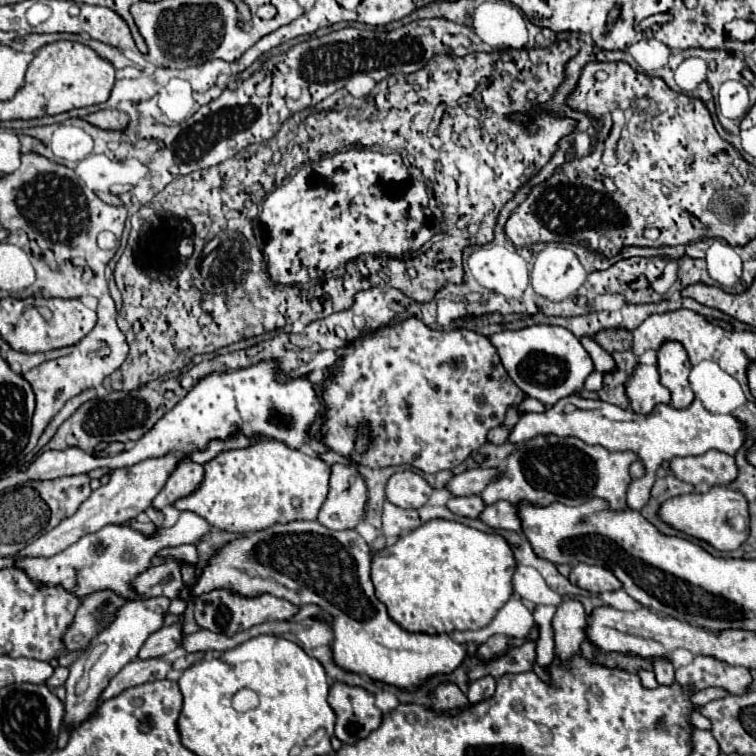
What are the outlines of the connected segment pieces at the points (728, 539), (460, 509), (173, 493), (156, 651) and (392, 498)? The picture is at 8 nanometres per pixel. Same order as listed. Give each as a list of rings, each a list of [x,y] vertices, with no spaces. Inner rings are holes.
[[[712,487],[708,493],[690,493],[668,499],[660,507],[660,517],[670,523],[674,529],[684,531],[696,539],[708,541],[718,551],[734,551],[738,549],[750,533],[750,513],[748,501],[742,493],[730,487]]]
[[[452,495],[452,497],[448,499],[446,507],[448,507],[452,513],[460,515],[460,517],[472,517],[472,519],[476,519],[476,517],[480,515],[482,507],[484,507],[484,501],[482,501],[478,495],[468,495],[468,497],[454,497],[454,495]]]
[[[182,457],[176,463],[176,469],[170,473],[166,485],[158,493],[158,499],[154,499],[156,509],[164,509],[166,505],[172,505],[176,499],[190,495],[204,477],[204,469],[200,463],[192,461],[190,457]]]
[[[180,621],[174,623],[174,625],[170,625],[170,627],[162,627],[162,629],[158,629],[156,633],[152,633],[146,639],[146,643],[142,645],[138,657],[140,659],[162,657],[162,655],[174,651],[176,647],[180,647],[182,637],[184,637],[184,633],[182,633],[182,623]]]
[[[398,471],[388,479],[386,485],[388,501],[402,509],[422,507],[432,491],[434,489],[428,485],[428,481],[414,471]]]

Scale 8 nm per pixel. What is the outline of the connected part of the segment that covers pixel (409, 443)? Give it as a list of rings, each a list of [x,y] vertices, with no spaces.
[[[410,317],[404,323],[394,323],[388,335],[374,335],[356,343],[348,351],[336,375],[318,385],[326,387],[320,397],[328,403],[328,421],[324,423],[322,437],[326,445],[346,459],[354,459],[354,435],[358,423],[370,421],[368,451],[358,455],[358,463],[366,467],[388,465],[412,465],[424,473],[438,473],[442,469],[454,469],[470,453],[478,451],[486,443],[490,429],[504,423],[506,407],[524,399],[524,393],[514,387],[514,381],[506,375],[498,353],[488,337],[468,329],[436,331],[426,327],[420,319]]]

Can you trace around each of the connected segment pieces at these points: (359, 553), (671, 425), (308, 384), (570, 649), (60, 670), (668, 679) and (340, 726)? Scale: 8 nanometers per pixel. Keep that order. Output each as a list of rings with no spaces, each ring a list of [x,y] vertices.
[[[290,521],[284,525],[274,525],[274,527],[250,533],[244,539],[232,541],[224,549],[220,549],[216,557],[210,561],[210,565],[202,569],[202,575],[196,579],[196,583],[186,585],[182,589],[182,599],[188,599],[190,595],[202,595],[218,587],[238,591],[240,595],[246,595],[246,597],[270,593],[294,605],[306,605],[306,603],[320,605],[324,611],[336,617],[334,641],[332,641],[336,665],[348,671],[364,673],[370,679],[378,679],[388,685],[396,685],[400,689],[412,691],[432,675],[454,671],[454,667],[462,663],[468,651],[466,643],[454,643],[446,633],[442,635],[408,633],[396,621],[390,619],[386,605],[378,601],[378,597],[374,595],[374,585],[370,579],[370,547],[358,535],[356,529],[332,531],[324,527],[320,521]]]
[[[572,393],[560,399],[556,405],[542,413],[524,413],[520,421],[510,429],[508,443],[522,443],[536,435],[576,437],[588,445],[602,445],[608,451],[634,451],[646,465],[646,475],[634,479],[628,489],[628,507],[640,511],[650,497],[650,487],[656,479],[656,469],[662,461],[686,455],[702,455],[710,449],[734,455],[744,441],[744,431],[732,415],[710,415],[698,399],[686,409],[672,405],[656,405],[650,413],[640,415],[632,409],[622,409],[606,401],[584,399],[580,393]]]
[[[270,359],[270,361],[258,361],[250,367],[244,369],[232,369],[232,371],[212,371],[210,375],[202,377],[196,381],[196,385],[186,393],[186,397],[174,407],[170,409],[164,417],[160,417],[156,421],[156,425],[144,433],[130,449],[124,449],[122,453],[116,453],[112,457],[100,457],[88,451],[82,451],[80,447],[68,447],[62,451],[44,451],[24,473],[18,473],[16,477],[10,477],[4,481],[4,487],[12,487],[18,483],[24,483],[26,479],[58,479],[58,477],[66,477],[66,475],[76,475],[76,473],[88,473],[92,469],[98,467],[108,467],[108,469],[118,469],[118,467],[130,467],[136,465],[144,459],[150,457],[164,457],[168,453],[176,453],[176,455],[186,455],[192,451],[204,451],[208,449],[208,443],[214,439],[230,439],[236,433],[242,433],[246,437],[262,437],[262,439],[276,439],[286,443],[290,449],[300,449],[306,441],[308,441],[308,431],[314,425],[314,421],[318,419],[322,409],[320,397],[314,389],[314,383],[308,377],[290,377],[290,375],[282,375],[278,373],[278,361]]]
[[[566,599],[558,605],[558,611],[552,619],[554,639],[556,639],[556,655],[560,659],[570,659],[580,649],[580,643],[586,637],[588,615],[584,605],[578,599]]]
[[[56,667],[52,677],[46,679],[46,685],[48,687],[58,687],[58,685],[64,685],[66,683],[66,677],[68,677],[68,669],[66,667]]]
[[[654,657],[654,663],[652,663],[652,671],[656,673],[656,681],[660,685],[670,685],[674,683],[674,667],[668,659],[664,657]]]
[[[332,683],[328,703],[336,711],[336,737],[344,745],[366,739],[380,727],[384,713],[374,705],[374,695],[362,687]]]

